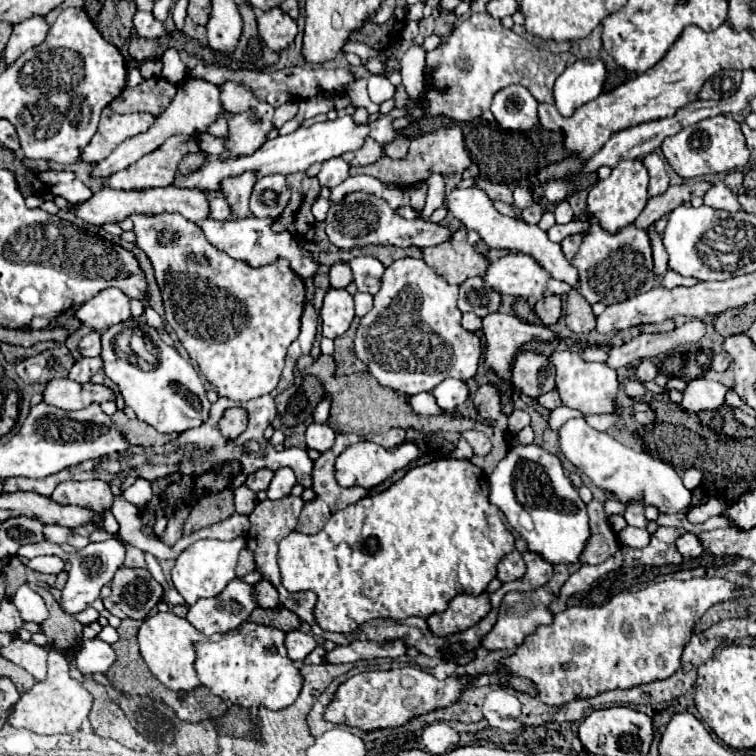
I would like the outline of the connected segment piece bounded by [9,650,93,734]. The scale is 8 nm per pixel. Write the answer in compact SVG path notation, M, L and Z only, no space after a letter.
M49 650L49 674L43 682L37 682L21 700L15 704L13 714L9 716L9 724L13 728L27 728L35 734L71 734L81 728L91 710L93 698L81 686L81 682L69 676L69 662L65 654Z

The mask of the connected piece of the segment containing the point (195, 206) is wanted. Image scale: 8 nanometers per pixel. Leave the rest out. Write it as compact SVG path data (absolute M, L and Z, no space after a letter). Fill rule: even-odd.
M101 188L97 192L93 192L93 196L85 202L79 202L75 206L71 206L71 212L95 226L101 224L109 224L109 222L121 222L125 218L129 218L131 214L147 214L147 216L155 216L155 214L163 214L163 212L173 212L173 214L181 214L183 218L201 224L207 218L207 196L203 192L197 190L181 190L181 188L145 188L145 190L113 190L113 188Z

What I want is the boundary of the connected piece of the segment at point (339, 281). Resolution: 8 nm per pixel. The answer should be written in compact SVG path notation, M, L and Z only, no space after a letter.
M337 262L331 266L331 286L335 288L347 288L347 284L353 280L351 268L345 262Z

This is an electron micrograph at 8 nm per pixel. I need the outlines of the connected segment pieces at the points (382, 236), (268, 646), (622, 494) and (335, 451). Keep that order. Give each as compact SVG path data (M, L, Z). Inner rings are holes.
M353 192L347 194L339 204L333 204L327 218L327 236L337 248L353 248L353 246L365 246L365 244L391 244L391 246L437 246L455 234L455 228L449 224L435 224L429 220L405 220L395 214L393 208L387 206L385 200L365 194L365 192Z
M245 622L217 642L195 644L195 672L201 684L225 702L245 708L265 706L269 710L283 710L297 700L303 686L303 676L287 656L283 640L285 634L277 628Z
M571 418L559 430L563 454L583 470L595 486L617 496L619 502L641 502L643 506L655 506L661 514L687 514L691 510L691 490L681 482L675 468L647 452L637 452L623 446L607 432L597 432L583 418Z
M337 434L335 446L319 456L319 460L317 460L315 466L313 466L313 486L311 486L311 488L315 490L317 498L315 498L313 502L309 502L309 504L303 506L303 512L301 512L299 524L297 524L297 532L301 532L301 534L317 534L317 532L325 526L325 522L327 522L337 510L343 510L345 506L349 506L349 504L353 504L353 502L357 502L357 500L361 500L361 498L367 496L367 490L365 490L365 488L341 488L341 486L337 484L337 480L333 478L333 462L335 462L335 458L337 458L347 446L351 446L351 444L355 444L355 442L359 442L359 440L363 440L363 438L357 436L357 434Z

